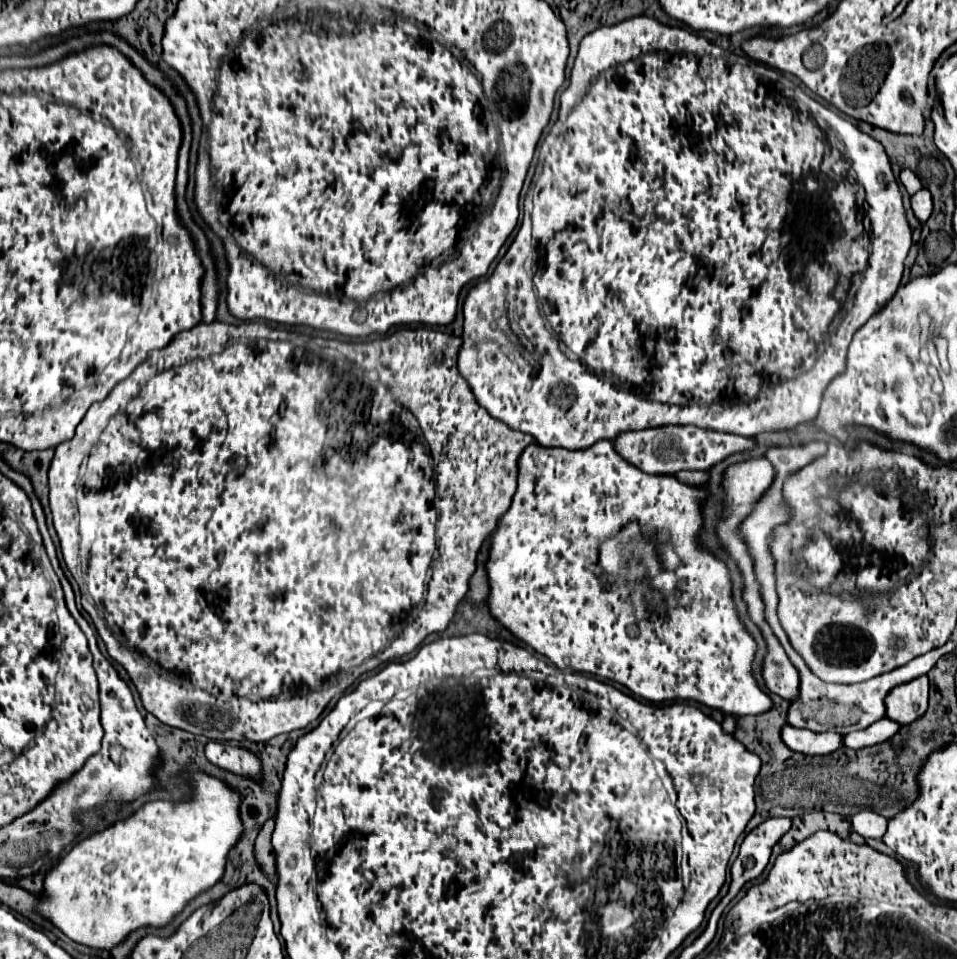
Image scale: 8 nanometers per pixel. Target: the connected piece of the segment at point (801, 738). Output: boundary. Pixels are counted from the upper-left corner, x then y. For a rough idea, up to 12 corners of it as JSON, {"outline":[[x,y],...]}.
{"outline":[[785,725],[781,735],[789,749],[827,755],[843,747],[835,731],[815,733]]}

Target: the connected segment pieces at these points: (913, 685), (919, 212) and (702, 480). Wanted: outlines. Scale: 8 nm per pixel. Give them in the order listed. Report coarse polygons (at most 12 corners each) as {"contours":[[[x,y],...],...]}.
{"contours":[[[927,675],[895,687],[887,717],[901,725],[927,711]],[[927,189],[911,197],[915,217],[925,223],[933,211]],[[679,471],[675,477],[687,485],[705,485],[709,471]]]}

